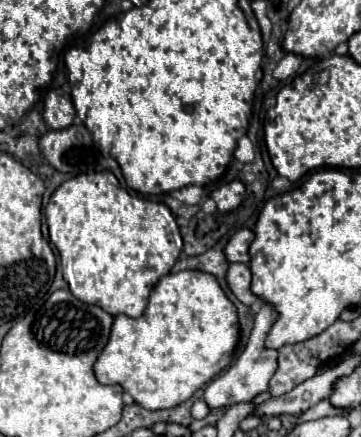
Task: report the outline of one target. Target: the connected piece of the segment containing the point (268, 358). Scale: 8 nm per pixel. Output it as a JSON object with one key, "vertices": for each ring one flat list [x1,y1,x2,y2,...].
{"vertices":[[264,302,260,312,256,314,256,322,250,334,250,340,244,348,244,352,238,356,238,360,220,376,216,376,204,390,204,402,208,404,208,408,222,408,222,406,234,406,238,402,248,402,254,400,258,394,268,390,268,382,272,378,272,374,276,372,276,358,278,358,278,350,268,350,264,346,264,338,268,336,268,330,272,328,272,322,276,322,276,310,272,304]]}

